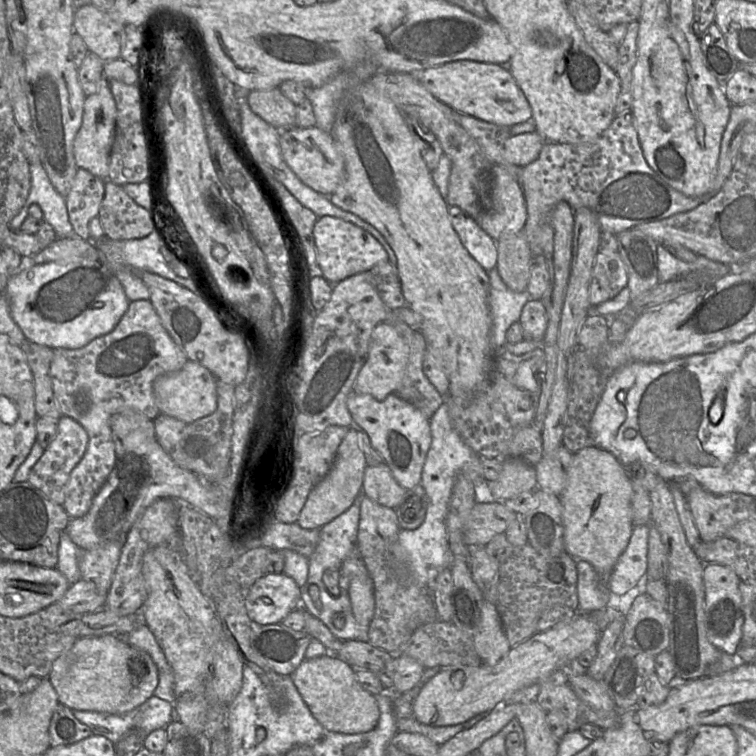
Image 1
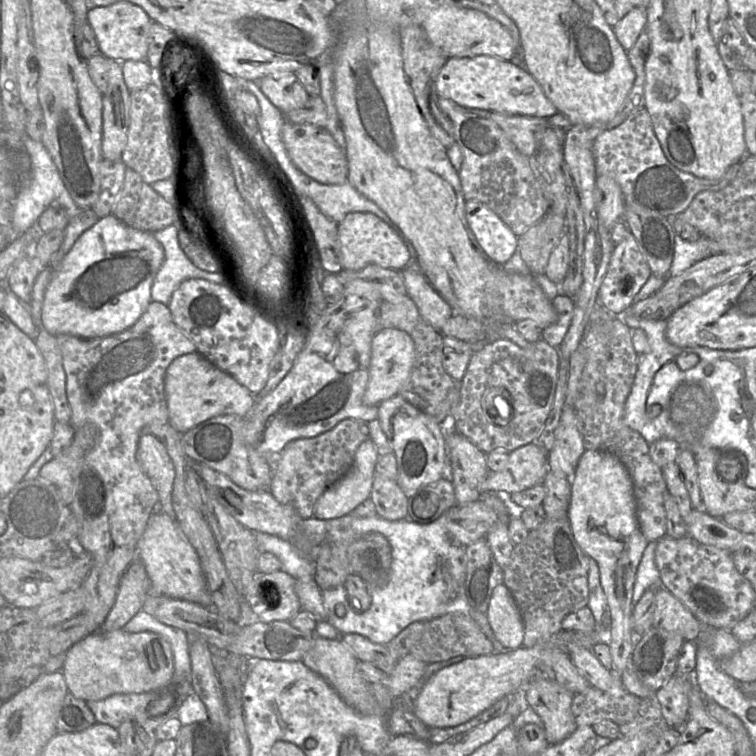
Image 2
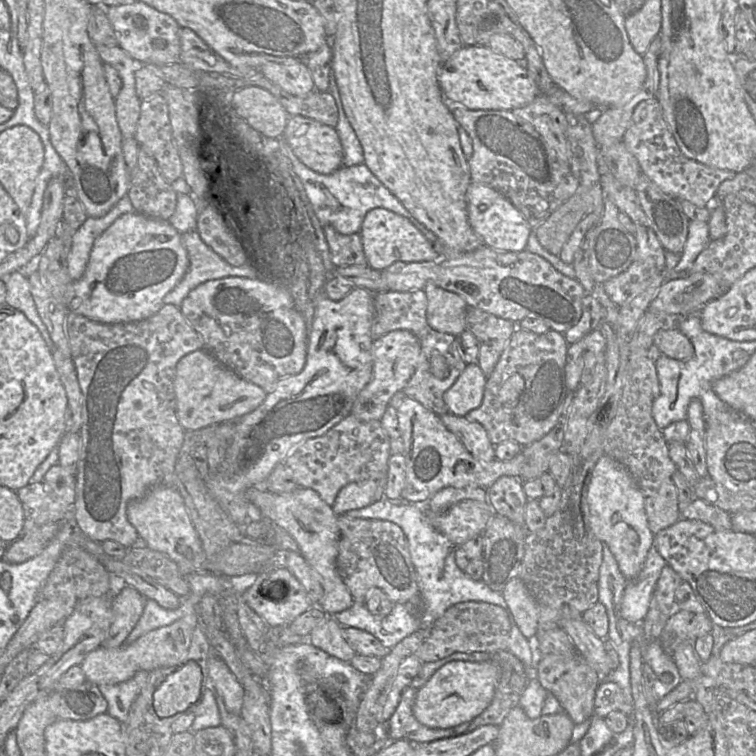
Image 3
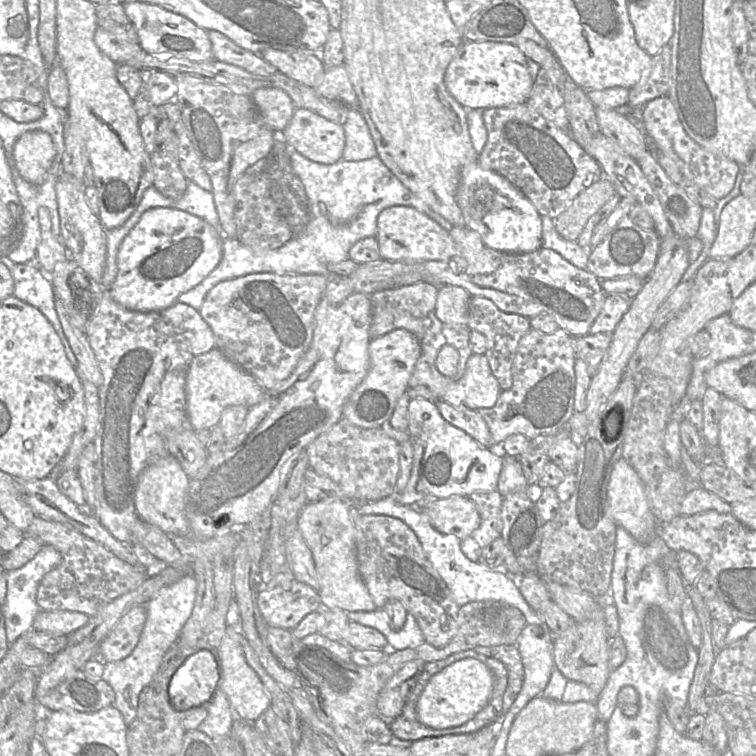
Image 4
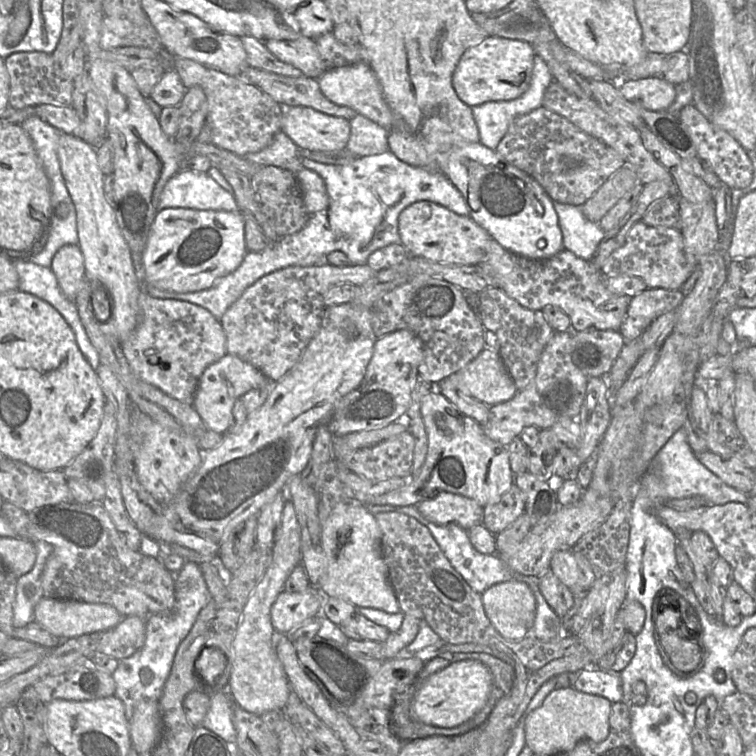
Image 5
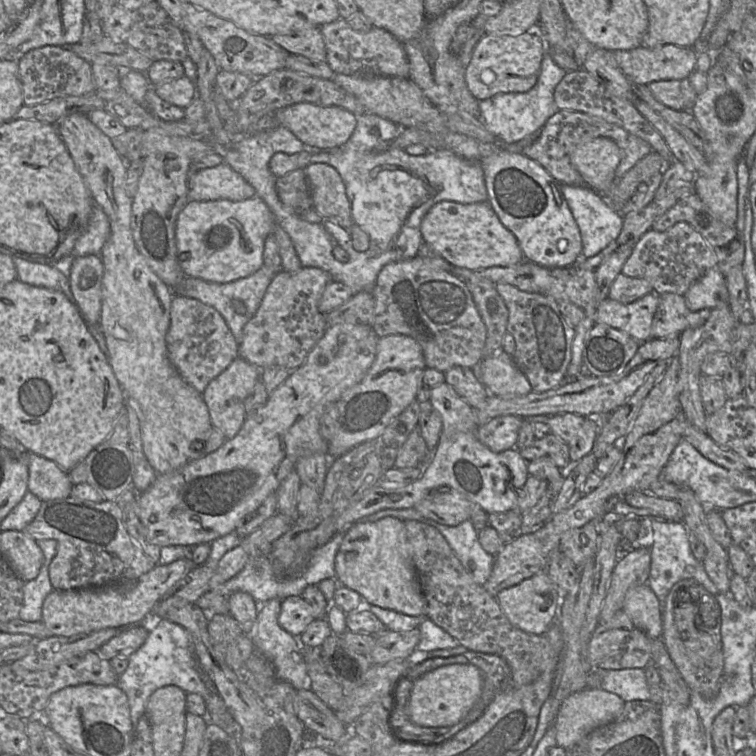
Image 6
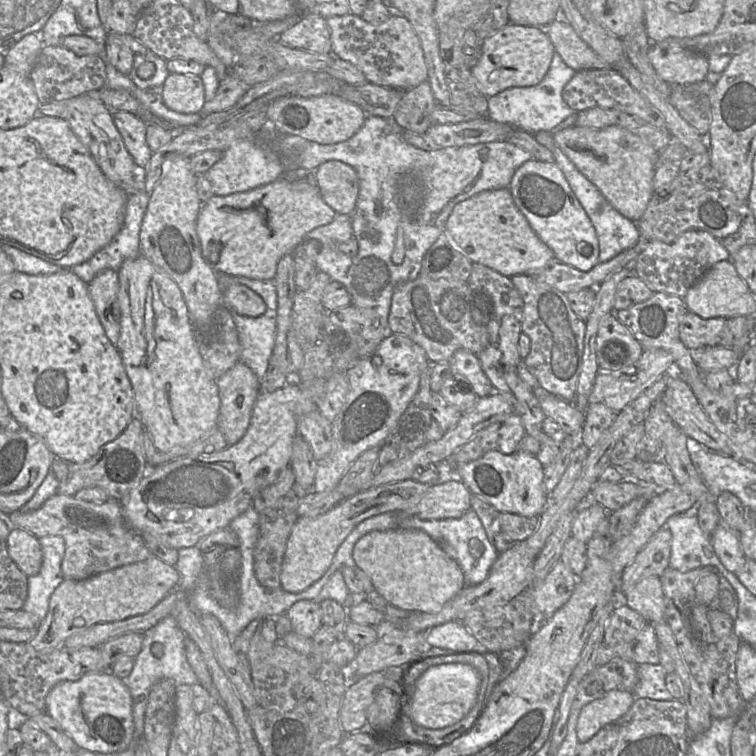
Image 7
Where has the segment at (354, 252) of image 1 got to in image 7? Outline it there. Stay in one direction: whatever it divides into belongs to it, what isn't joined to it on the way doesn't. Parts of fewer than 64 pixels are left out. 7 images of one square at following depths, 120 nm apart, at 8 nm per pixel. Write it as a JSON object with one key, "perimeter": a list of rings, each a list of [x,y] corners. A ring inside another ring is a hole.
{"perimeter":[[[509,185],[505,188],[484,191],[456,204],[446,222],[444,234],[473,264],[487,266],[508,277],[520,274],[532,277],[530,274],[536,274],[555,261],[553,251],[537,236],[526,217],[515,205]]]}

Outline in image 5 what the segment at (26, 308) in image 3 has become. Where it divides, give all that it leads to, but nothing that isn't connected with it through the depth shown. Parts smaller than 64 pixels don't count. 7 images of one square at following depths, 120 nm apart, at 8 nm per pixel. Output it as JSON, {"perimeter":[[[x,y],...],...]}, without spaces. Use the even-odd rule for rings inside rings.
{"perimeter":[[[28,260],[13,261],[13,264],[19,276],[18,289],[48,302],[61,314],[73,331],[80,351],[90,365],[97,369],[99,354],[87,335],[75,303],[64,295],[51,268]]]}

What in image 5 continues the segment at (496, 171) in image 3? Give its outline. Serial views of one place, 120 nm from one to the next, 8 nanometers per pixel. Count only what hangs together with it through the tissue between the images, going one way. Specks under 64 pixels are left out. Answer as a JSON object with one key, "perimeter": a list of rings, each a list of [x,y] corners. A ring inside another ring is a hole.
{"perimeter":[[[544,106],[516,117],[495,150],[508,164],[534,178],[554,203],[574,206],[583,205],[614,173],[625,166],[625,159],[616,150]]]}

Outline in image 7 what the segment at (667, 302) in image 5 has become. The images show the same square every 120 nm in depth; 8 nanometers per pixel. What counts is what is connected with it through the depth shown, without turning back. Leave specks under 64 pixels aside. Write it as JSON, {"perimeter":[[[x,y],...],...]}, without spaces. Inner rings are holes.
{"perimeter":[[[687,310],[679,323],[680,340],[689,349],[718,346],[725,321],[719,317],[702,318]]]}

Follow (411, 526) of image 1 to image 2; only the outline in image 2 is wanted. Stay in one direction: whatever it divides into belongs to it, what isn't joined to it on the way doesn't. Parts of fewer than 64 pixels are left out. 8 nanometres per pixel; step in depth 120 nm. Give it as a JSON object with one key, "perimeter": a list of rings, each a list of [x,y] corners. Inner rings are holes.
{"perimeter":[[[440,479],[422,486],[408,497],[406,518],[418,524],[429,524],[455,506],[452,481]]]}

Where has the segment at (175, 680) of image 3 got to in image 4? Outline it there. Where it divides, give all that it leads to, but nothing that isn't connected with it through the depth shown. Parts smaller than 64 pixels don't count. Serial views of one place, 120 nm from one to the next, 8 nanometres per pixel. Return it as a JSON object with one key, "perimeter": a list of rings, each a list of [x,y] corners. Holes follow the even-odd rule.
{"perimeter":[[[203,649],[191,655],[173,675],[168,695],[179,712],[207,704],[218,689],[221,671],[217,657]]]}

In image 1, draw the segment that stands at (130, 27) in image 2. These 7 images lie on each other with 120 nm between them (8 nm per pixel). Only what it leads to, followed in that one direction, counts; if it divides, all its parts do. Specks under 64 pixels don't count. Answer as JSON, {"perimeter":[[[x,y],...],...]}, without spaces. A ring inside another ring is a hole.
{"perimeter":[[[91,4],[81,6],[75,11],[73,30],[85,42],[88,53],[95,54],[104,62],[120,58],[125,25],[112,18],[108,13]]]}

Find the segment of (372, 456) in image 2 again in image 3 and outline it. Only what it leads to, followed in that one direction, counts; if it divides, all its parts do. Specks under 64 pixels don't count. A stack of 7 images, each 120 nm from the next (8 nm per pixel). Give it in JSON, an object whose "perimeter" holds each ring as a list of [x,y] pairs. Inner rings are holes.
{"perimeter":[[[376,480],[352,482],[337,494],[332,509],[337,516],[360,509],[384,498],[384,488]]]}

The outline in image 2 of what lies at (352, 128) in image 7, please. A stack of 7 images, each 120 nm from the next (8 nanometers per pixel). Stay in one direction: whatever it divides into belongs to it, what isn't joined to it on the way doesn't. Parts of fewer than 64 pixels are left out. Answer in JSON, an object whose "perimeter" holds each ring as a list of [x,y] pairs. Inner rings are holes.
{"perimeter":[[[285,121],[282,128],[282,140],[294,165],[308,177],[325,185],[338,185],[347,182],[348,167],[345,152],[338,146],[326,128]]]}

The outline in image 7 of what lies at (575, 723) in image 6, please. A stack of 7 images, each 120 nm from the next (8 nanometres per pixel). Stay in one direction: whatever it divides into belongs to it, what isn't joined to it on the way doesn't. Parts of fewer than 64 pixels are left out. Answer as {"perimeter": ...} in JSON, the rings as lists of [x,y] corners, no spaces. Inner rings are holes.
{"perimeter":[[[609,691],[603,698],[585,705],[576,724],[576,734],[580,743],[588,741],[604,726],[626,715],[634,702],[634,695],[630,692]]]}

